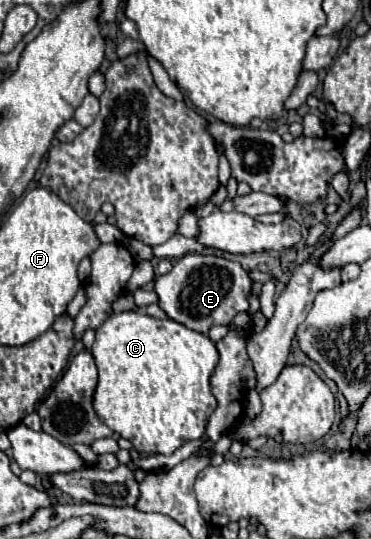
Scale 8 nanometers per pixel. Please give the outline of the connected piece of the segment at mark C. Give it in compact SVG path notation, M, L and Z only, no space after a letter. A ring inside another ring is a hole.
M121 312L111 314L107 322L97 328L91 354L99 370L93 408L111 430L127 438L139 452L169 456L185 442L197 440L205 434L207 420L217 408L211 388L211 372L215 372L219 362L219 352L209 336L175 320L159 320L141 312Z

